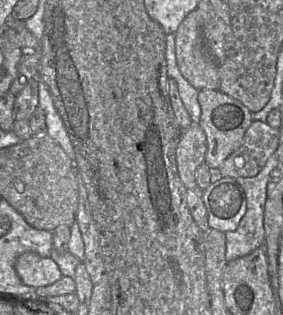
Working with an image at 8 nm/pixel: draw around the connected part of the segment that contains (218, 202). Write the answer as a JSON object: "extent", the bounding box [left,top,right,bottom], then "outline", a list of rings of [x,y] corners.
{"extent":[203,177,248,232],"outline":[[[223,177],[203,192],[211,229],[222,232],[238,228],[248,209],[247,194],[236,179]]]}

